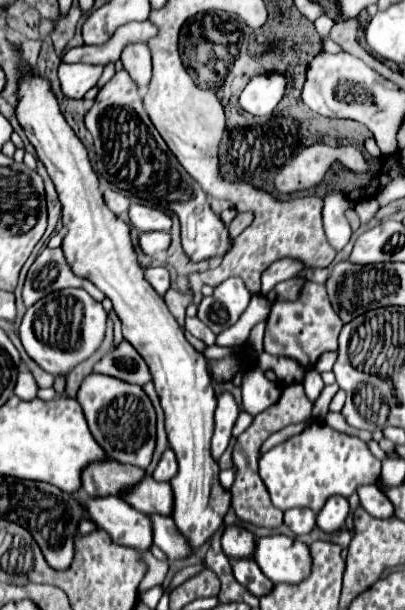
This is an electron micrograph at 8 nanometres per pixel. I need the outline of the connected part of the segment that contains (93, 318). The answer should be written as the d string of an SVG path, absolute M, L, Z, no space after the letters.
M80 288L52 292L28 308L20 324L20 340L28 356L52 376L68 376L72 368L88 360L104 340L108 314L100 302Z

